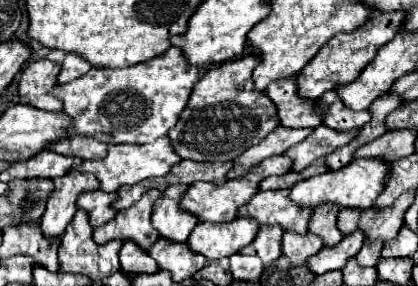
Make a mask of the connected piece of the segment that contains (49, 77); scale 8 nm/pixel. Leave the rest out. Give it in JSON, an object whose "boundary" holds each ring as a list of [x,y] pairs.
{"boundary":[[[46,58],[28,64],[18,82],[18,96],[22,98],[22,102],[40,110],[62,110],[62,102],[50,94],[52,86],[56,84],[58,70],[60,64]]]}

